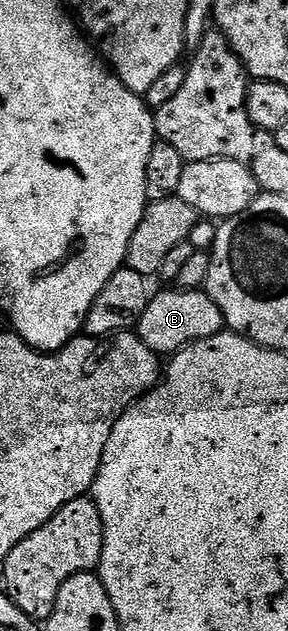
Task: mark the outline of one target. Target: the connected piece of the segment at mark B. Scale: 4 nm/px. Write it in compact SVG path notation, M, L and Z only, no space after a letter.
M162 288L159 294L151 297L144 308L144 316L140 316L136 333L152 352L159 356L173 356L191 342L208 340L212 336L223 333L227 329L220 308L216 308L216 300L212 300L205 289L183 290L181 288Z

